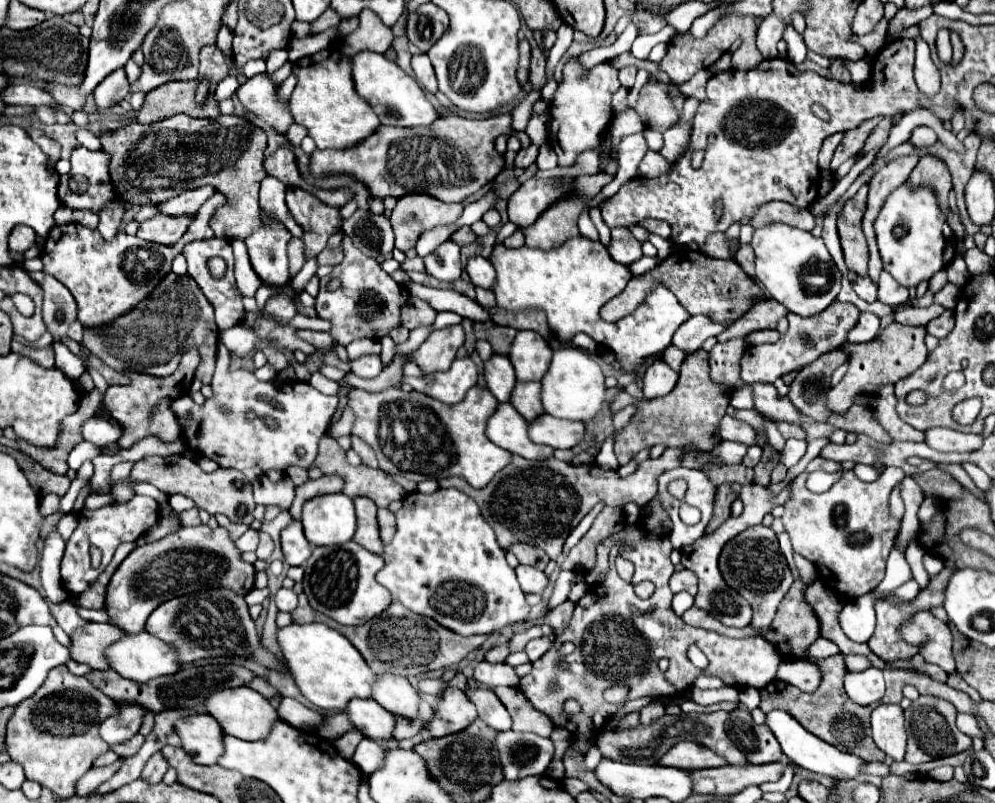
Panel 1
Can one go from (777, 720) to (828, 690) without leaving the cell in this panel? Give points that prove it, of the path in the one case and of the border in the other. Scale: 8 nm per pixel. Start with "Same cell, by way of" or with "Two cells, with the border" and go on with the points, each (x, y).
Two cells, with the border (767, 714), (773, 710), (784, 710), (792, 714), (793, 718), (811, 734), (815, 734), (815, 736), (828, 742), (831, 746), (835, 746), (837, 749)

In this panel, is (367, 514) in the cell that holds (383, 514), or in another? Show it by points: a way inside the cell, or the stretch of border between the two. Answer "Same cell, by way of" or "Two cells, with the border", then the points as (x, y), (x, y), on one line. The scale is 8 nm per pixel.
Two cells, with the border (378, 509), (377, 522), (379, 525), (379, 536), (380, 539), (383, 541), (384, 545)

